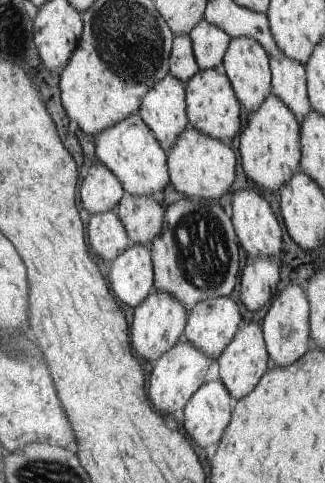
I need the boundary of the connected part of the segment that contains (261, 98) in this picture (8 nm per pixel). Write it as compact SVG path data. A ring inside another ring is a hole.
M248 37L231 39L222 68L235 87L235 94L249 114L256 113L271 94L272 70L270 56L259 42Z

